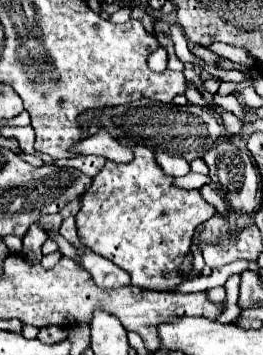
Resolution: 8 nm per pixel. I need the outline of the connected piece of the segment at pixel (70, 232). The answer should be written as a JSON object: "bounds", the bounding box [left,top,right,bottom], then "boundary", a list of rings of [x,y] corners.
{"bounds":[60,217,86,249],"boundary":[[[68,217],[68,219],[64,219],[64,223],[62,223],[62,227],[60,227],[60,235],[66,239],[66,241],[70,241],[76,249],[86,249],[84,245],[82,245],[82,241],[78,239],[78,235],[76,235],[76,225],[74,225],[74,217]]]}

